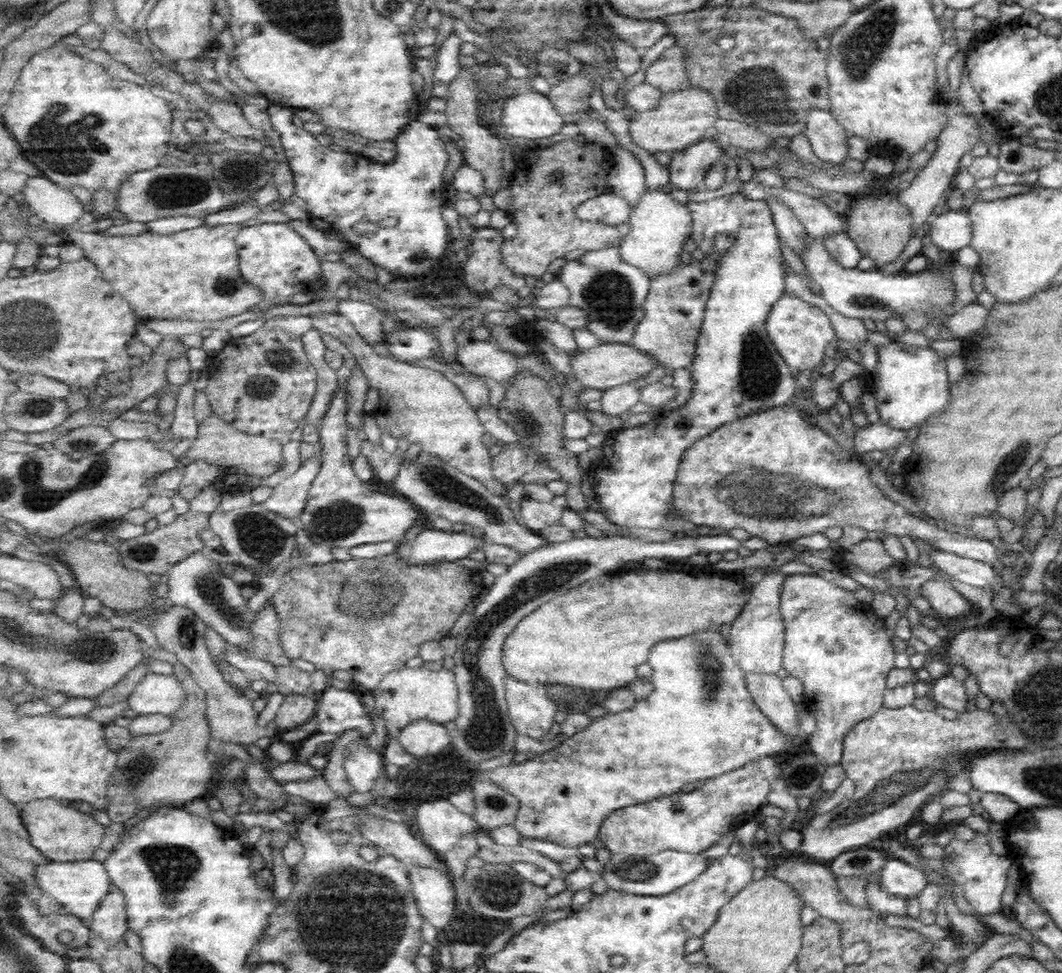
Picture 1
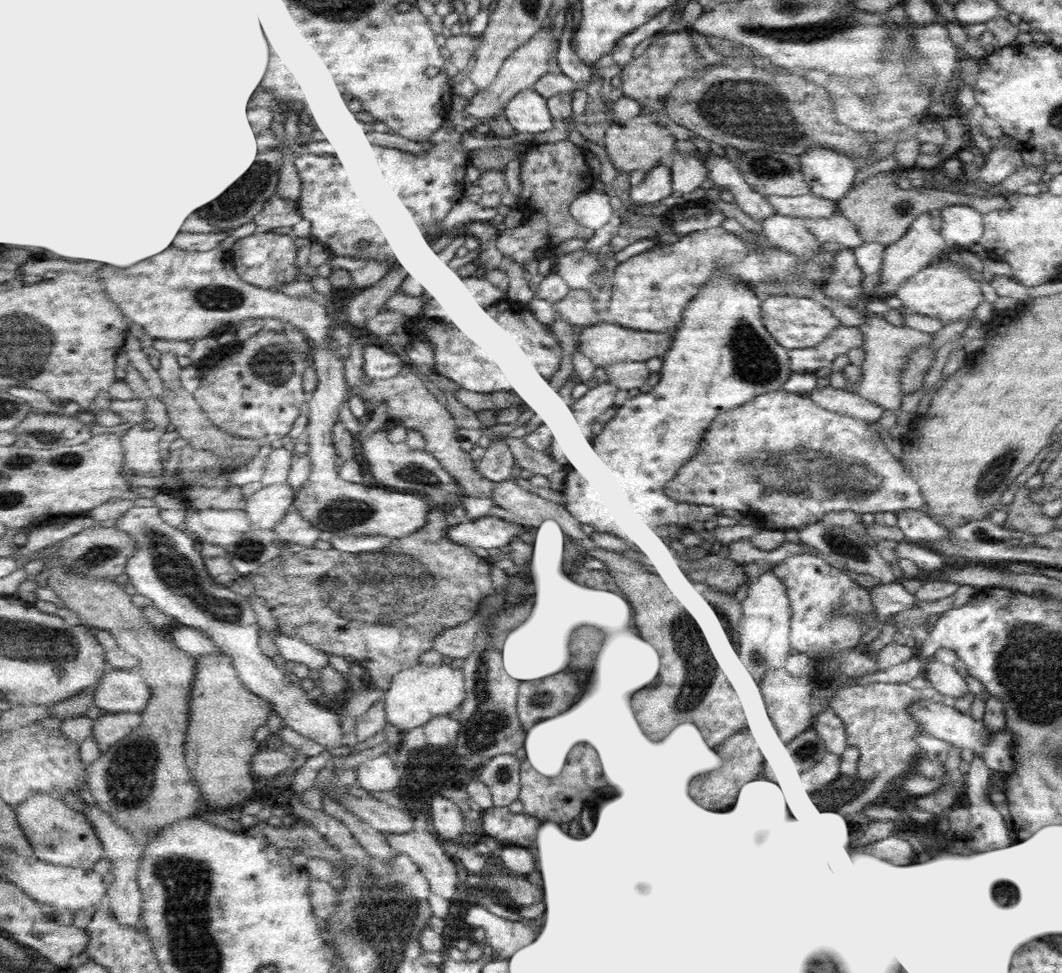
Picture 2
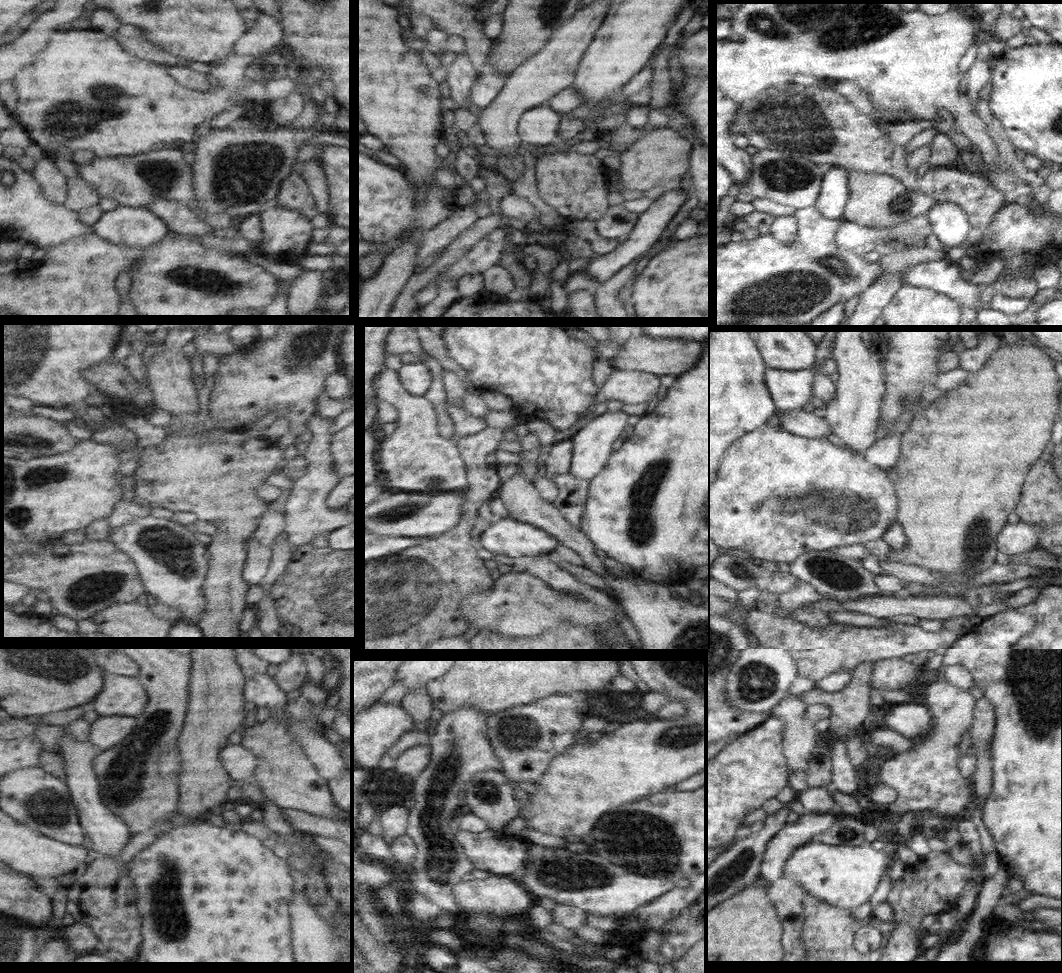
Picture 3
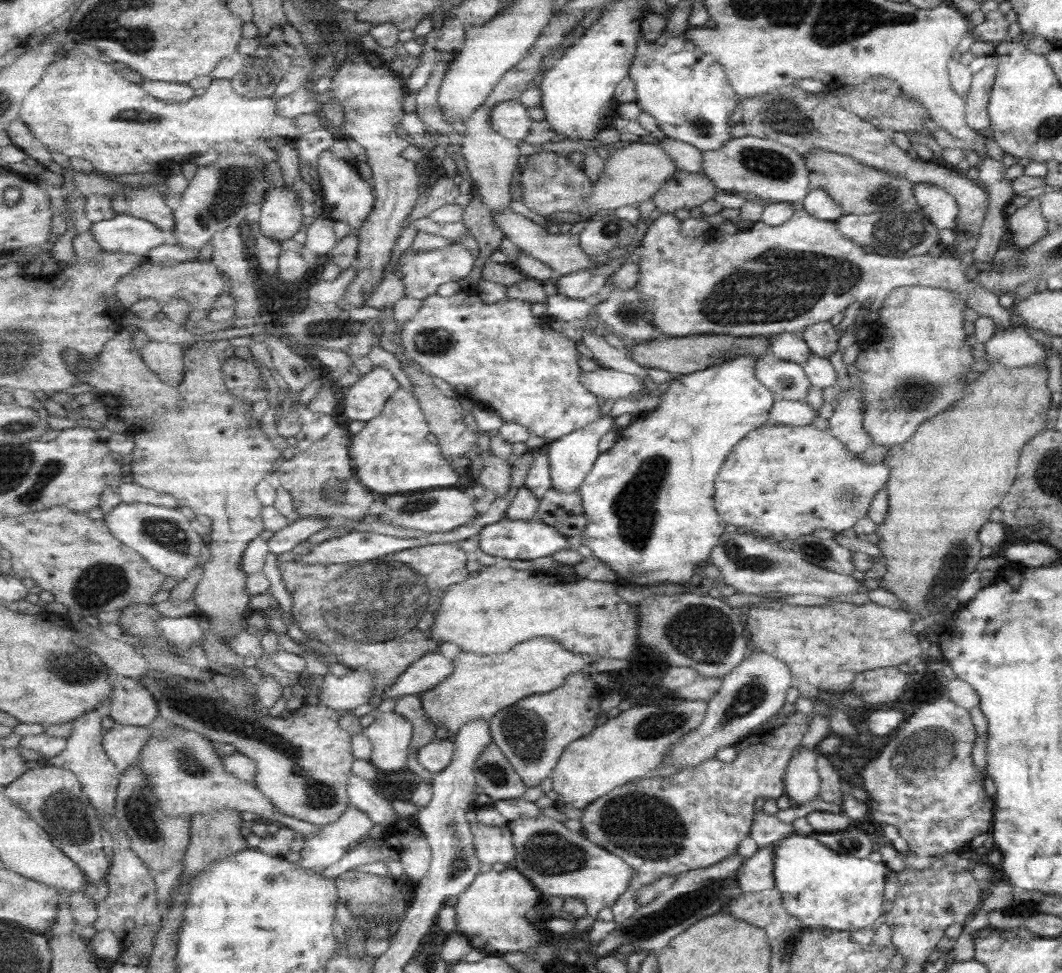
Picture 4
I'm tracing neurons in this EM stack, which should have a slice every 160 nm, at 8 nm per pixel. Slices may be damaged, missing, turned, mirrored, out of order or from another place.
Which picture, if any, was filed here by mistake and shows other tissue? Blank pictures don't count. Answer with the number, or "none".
none

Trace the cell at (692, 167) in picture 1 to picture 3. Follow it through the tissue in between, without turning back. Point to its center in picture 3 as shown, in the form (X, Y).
(653, 223)

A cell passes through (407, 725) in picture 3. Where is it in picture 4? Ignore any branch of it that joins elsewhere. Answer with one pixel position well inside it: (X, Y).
(390, 735)

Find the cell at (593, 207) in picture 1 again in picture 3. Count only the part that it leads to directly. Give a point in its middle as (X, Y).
(616, 224)

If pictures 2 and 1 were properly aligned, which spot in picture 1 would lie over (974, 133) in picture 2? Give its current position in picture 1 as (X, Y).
(968, 120)

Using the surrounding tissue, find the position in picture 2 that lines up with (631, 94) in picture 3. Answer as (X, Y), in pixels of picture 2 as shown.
(605, 89)

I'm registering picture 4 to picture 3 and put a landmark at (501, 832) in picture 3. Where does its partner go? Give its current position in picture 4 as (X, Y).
(511, 818)

